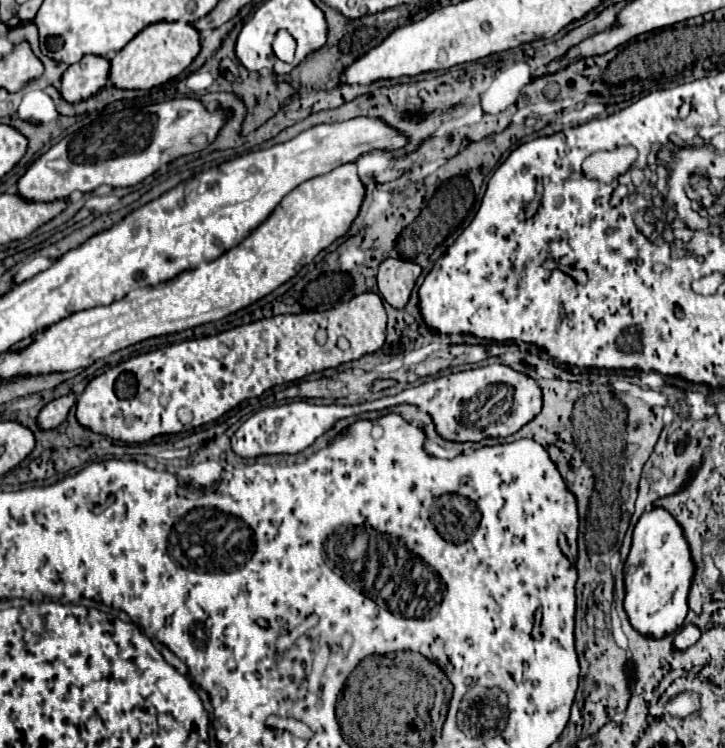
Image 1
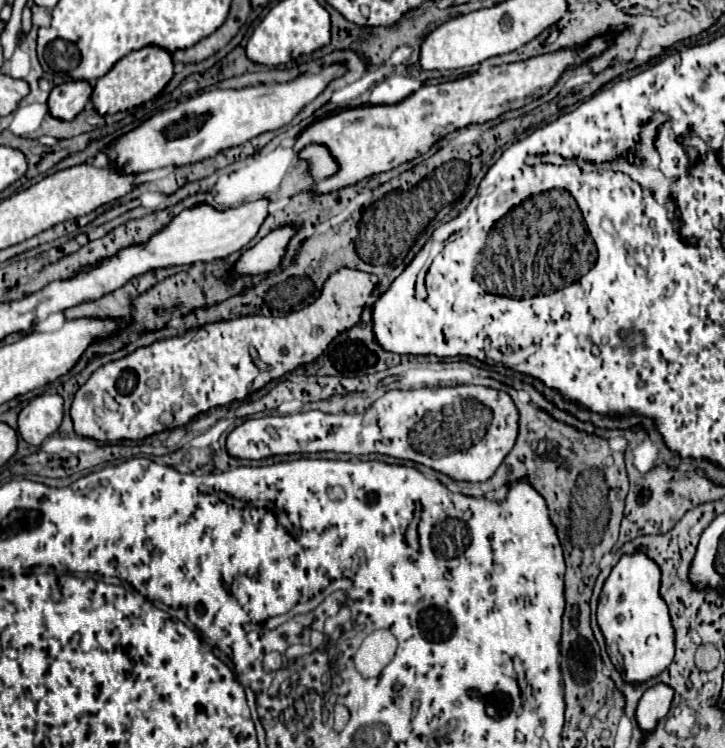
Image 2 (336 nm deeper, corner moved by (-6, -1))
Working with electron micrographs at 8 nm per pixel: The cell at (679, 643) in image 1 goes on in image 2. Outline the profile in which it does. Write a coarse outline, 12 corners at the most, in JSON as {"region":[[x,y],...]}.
{"region":[[650,686],[636,710],[642,730],[654,730],[674,700],[674,688]]}

